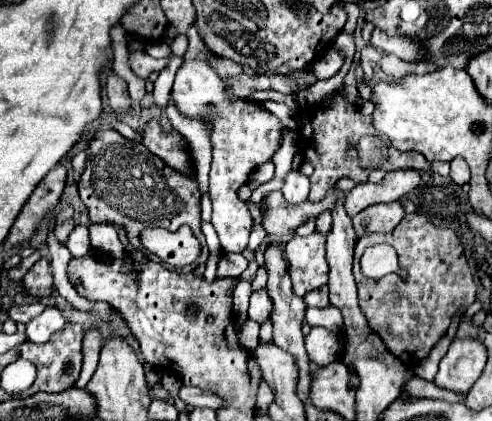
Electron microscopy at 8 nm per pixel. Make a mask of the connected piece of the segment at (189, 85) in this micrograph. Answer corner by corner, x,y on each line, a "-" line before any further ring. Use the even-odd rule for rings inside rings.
202,60
184,62
172,86
172,98
178,110
190,118
206,118
214,122
212,130
212,170
210,170
210,200
212,200
212,226
218,232
224,252
242,252
248,244
252,228
252,216
238,198
238,188
244,186
254,168
270,162
282,142
282,122
260,106
246,100
230,100
226,94
224,80
-
278,126
278,128
276,128
-
272,142
272,144
270,144

